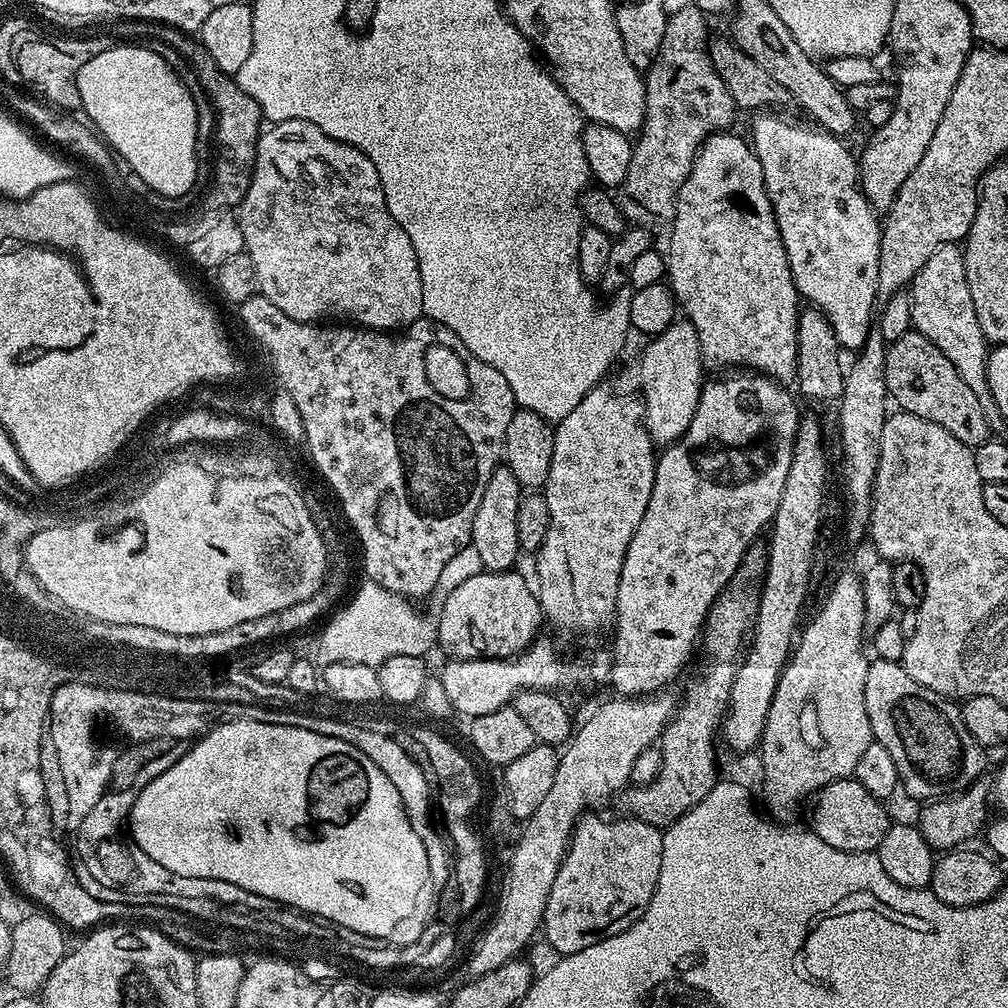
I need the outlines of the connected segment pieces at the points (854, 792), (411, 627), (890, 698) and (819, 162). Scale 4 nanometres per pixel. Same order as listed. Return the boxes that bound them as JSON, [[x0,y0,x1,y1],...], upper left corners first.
[[811,780,890,852],[320,582,437,666],[864,659,986,802],[750,114,882,350]]

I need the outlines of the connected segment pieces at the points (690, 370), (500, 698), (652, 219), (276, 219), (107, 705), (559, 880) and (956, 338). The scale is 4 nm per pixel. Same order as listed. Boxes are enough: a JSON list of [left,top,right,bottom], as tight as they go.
[[636,318,705,446],[438,638,610,718],[618,2,738,230],[238,120,424,330],[50,683,224,826],[542,814,664,956],[910,243,1006,434]]

